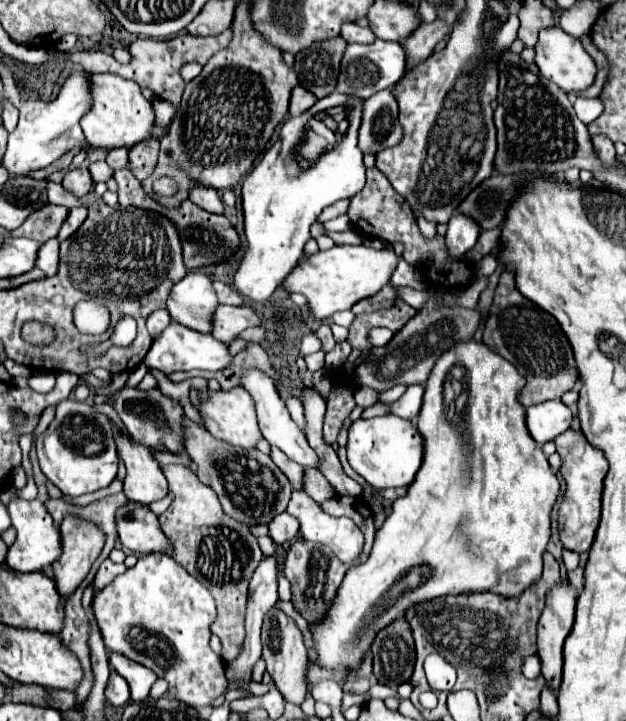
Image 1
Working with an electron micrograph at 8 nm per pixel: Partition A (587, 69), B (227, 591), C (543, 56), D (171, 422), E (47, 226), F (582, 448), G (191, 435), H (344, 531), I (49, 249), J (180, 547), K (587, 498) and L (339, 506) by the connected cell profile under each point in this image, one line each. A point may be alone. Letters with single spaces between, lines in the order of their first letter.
A C
B J
D
E
F K
G
H
I
L

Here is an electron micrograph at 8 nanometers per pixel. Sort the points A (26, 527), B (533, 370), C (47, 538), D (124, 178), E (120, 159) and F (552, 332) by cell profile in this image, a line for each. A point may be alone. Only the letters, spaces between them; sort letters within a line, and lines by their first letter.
A C
B F
D
E

